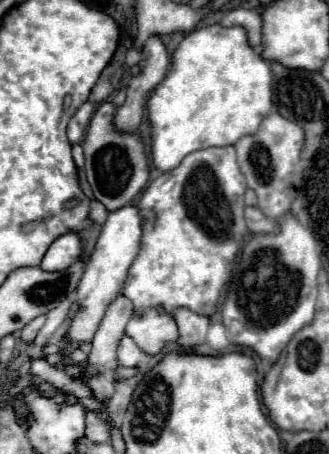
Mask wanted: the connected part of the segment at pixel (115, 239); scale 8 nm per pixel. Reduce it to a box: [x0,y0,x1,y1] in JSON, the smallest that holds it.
[65,205,141,343]

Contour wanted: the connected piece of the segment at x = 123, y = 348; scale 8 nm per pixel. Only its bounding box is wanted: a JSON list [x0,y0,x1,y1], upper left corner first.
[117,337,143,367]

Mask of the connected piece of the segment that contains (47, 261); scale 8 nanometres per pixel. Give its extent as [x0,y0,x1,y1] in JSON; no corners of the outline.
[39,233,83,271]

